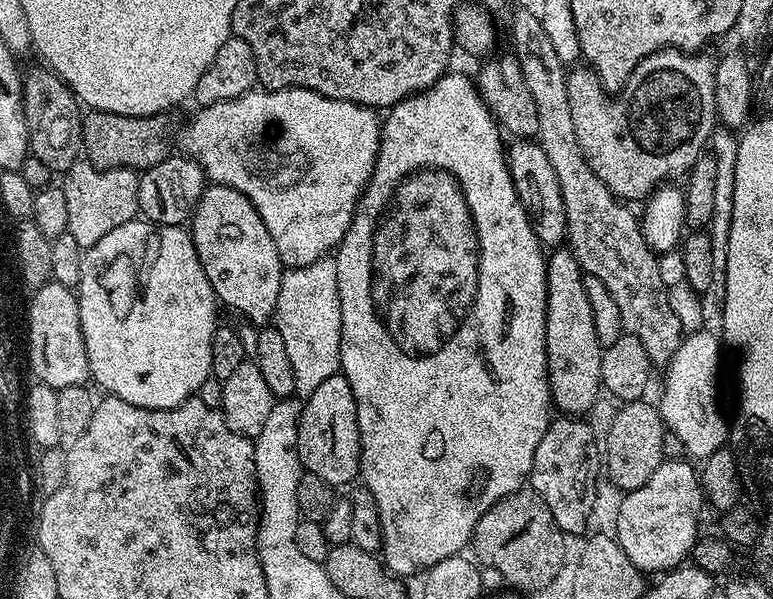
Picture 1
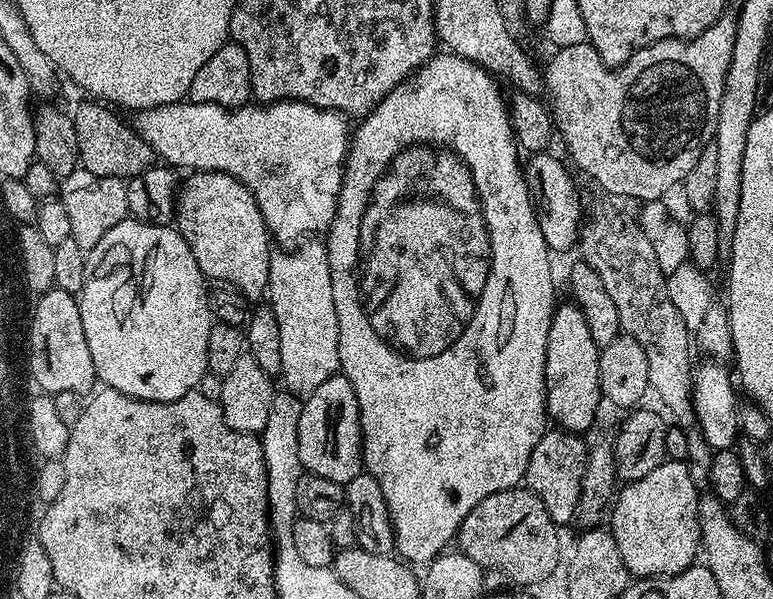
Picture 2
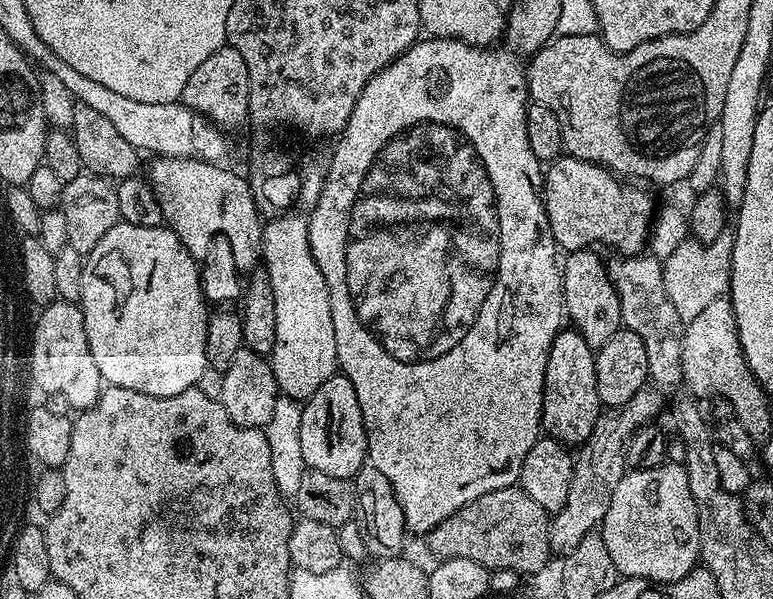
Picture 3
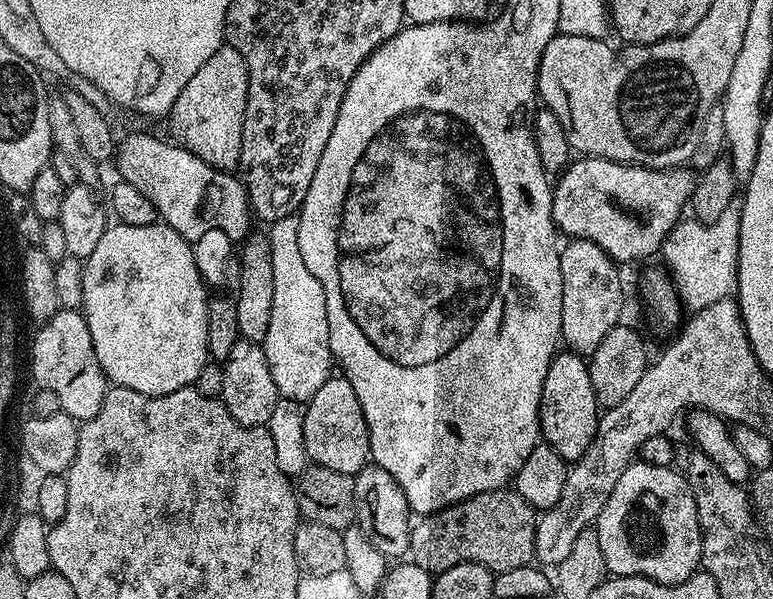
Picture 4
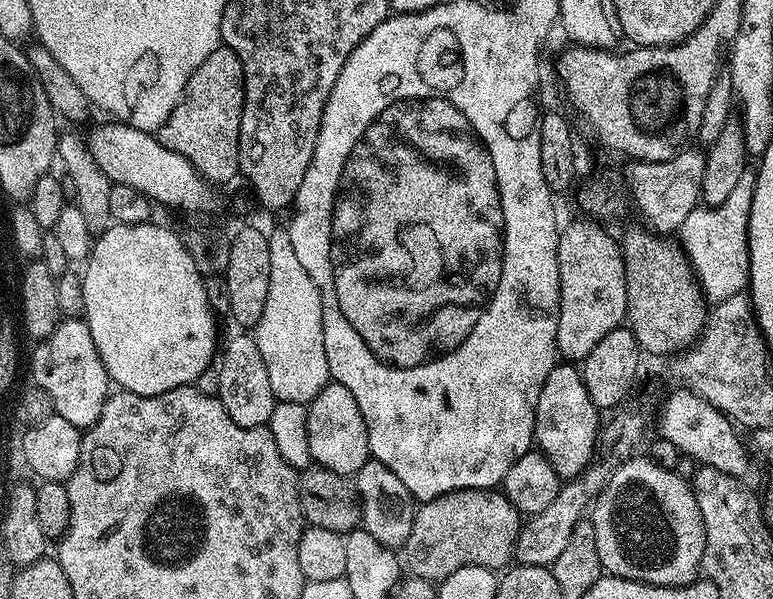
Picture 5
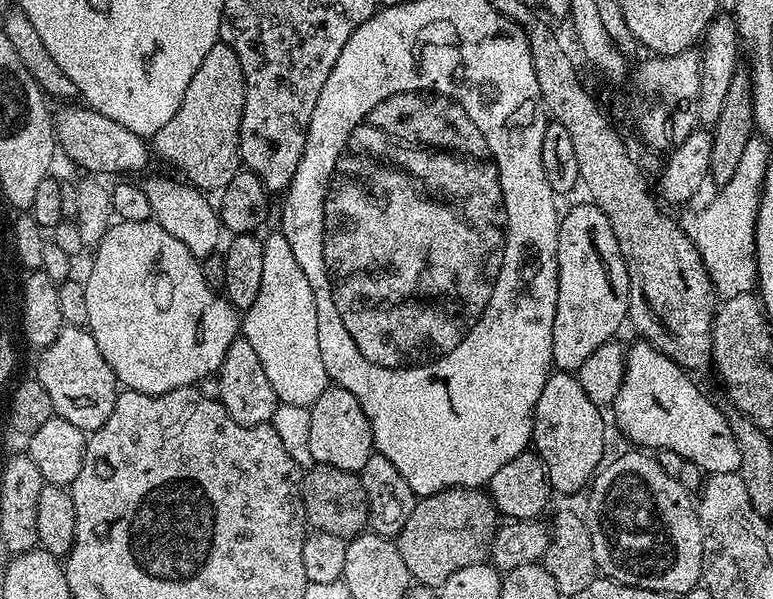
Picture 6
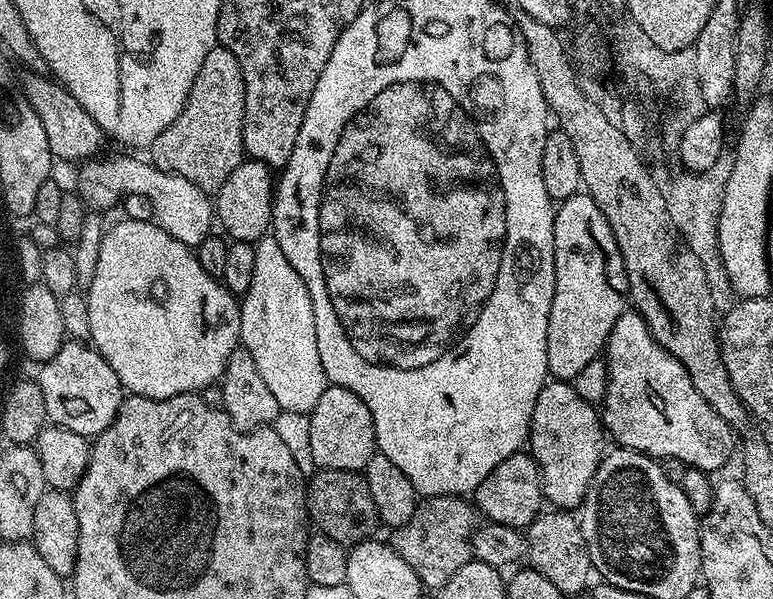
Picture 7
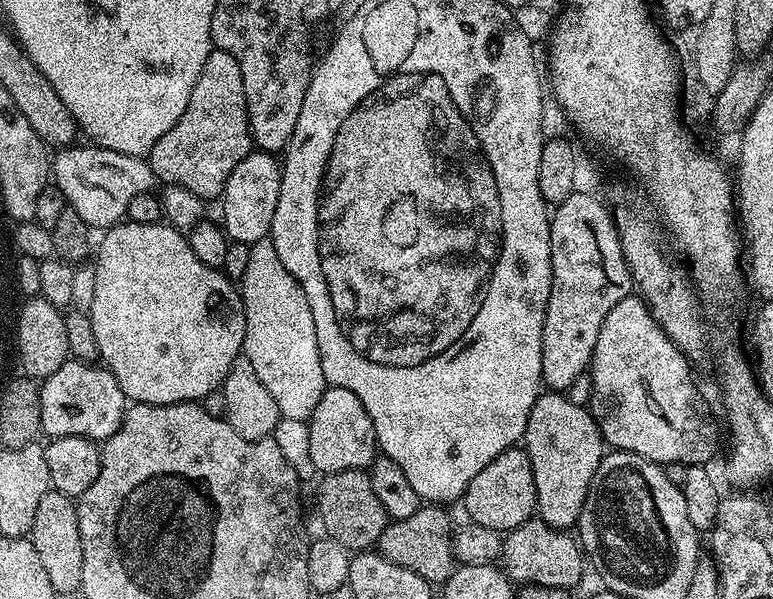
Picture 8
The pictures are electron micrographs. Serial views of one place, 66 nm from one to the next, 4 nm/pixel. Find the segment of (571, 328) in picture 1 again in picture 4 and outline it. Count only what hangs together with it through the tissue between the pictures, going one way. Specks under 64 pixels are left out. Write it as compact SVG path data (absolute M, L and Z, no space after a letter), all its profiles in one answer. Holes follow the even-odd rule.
M571 350L557 351L556 357L550 362L550 370L546 370L546 382L542 382L542 398L540 399L540 435L543 443L546 443L557 452L565 462L574 462L579 456L583 454L590 446L590 442L596 433L596 427L600 421L598 415L598 405L595 398L594 386L591 385L590 370L588 369L588 360L580 356L577 352Z

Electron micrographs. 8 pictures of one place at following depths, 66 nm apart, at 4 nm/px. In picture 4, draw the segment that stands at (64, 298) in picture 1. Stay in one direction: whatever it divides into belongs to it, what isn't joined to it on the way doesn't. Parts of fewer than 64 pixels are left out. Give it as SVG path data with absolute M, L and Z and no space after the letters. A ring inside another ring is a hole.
M83 311L56 312L36 330L30 349L30 374L31 370L33 378L45 388L42 388L43 391L58 397L61 412L73 416L77 422L94 418L94 414L102 410L110 381L98 362L98 354L94 354L94 342L90 338Z

